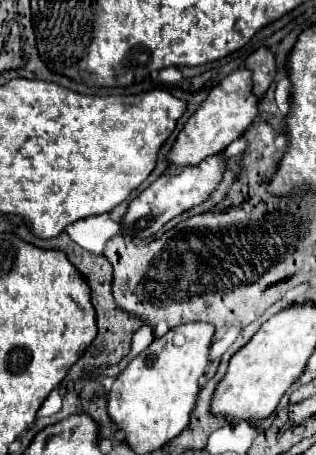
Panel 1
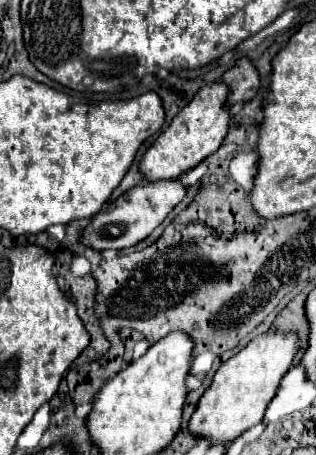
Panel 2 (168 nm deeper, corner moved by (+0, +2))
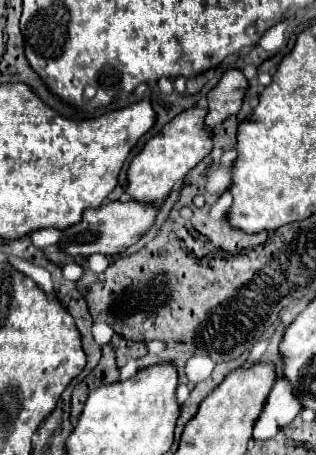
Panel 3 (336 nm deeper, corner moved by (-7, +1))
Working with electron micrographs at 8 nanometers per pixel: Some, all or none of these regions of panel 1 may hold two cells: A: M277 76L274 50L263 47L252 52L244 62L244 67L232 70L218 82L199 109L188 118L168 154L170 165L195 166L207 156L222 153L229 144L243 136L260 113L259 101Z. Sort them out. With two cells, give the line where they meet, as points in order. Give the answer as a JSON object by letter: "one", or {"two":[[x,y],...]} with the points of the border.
{"A":{"two":[[244,67],[246,66],[252,72],[252,91],[259,99]]}}

